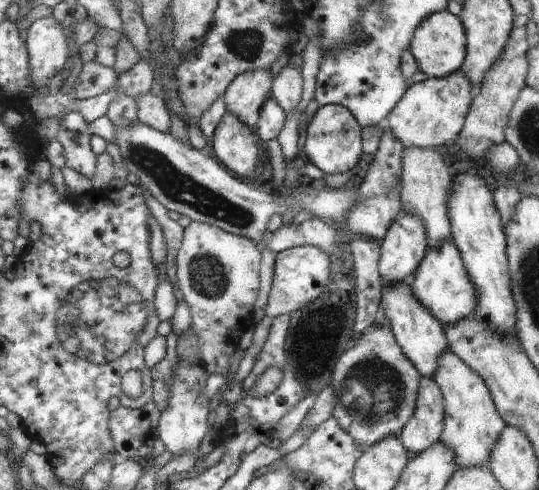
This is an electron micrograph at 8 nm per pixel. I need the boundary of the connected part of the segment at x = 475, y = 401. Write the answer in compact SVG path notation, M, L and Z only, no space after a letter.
M450 350L441 354L433 380L444 398L445 420L443 420L444 427L439 442L455 454L458 468L488 467L491 448L501 436L506 422L502 416L499 416L486 383Z

